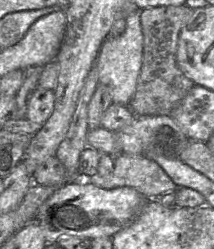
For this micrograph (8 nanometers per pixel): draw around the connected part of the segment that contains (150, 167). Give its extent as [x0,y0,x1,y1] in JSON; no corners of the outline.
[73,153,178,198]

